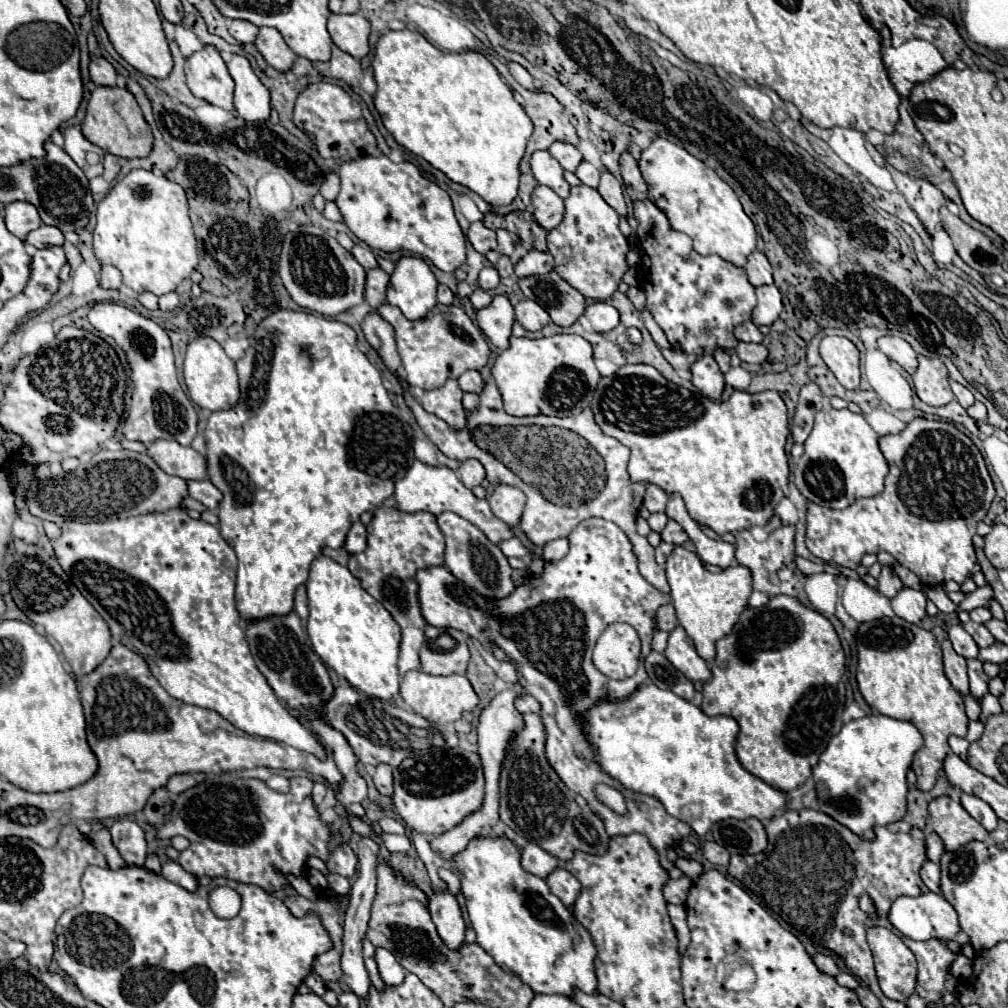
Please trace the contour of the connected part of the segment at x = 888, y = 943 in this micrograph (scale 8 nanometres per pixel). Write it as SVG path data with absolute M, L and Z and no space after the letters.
M883 926L867 928L867 942L875 958L881 992L891 1000L907 1000L915 992L917 964L899 936Z

